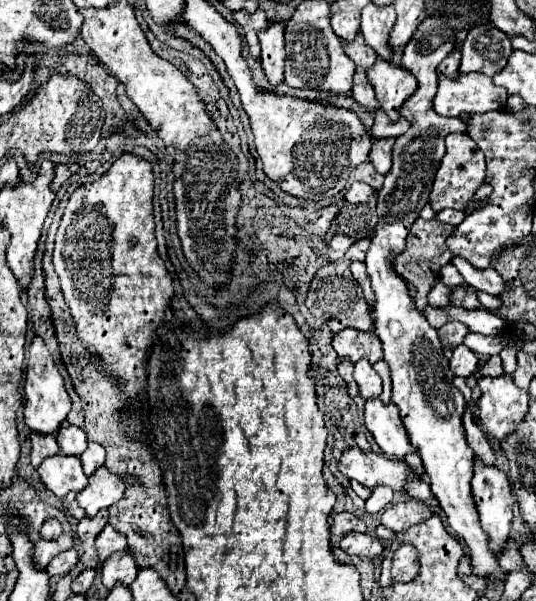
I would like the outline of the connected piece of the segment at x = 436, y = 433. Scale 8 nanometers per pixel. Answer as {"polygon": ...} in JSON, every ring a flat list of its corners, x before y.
{"polygon":[[428,17,420,23,404,47,402,67,416,77,418,89,400,107,400,115,410,121,410,129,394,143,392,167,384,177,384,187,378,191,378,223,374,227,364,263,368,267,374,289,374,333,380,337,384,347,384,361,388,363,392,375,392,401,400,409,408,439,422,457,424,471,430,477,432,493,444,509,448,525,466,541,470,549,474,573,482,577,498,577,504,581,506,575,502,575,498,567,498,557,488,549,488,539,480,527,478,511,470,495,474,453,466,443,462,427,462,415,466,411,464,395,452,383,454,373,450,371,448,359,442,353,436,329,430,327,424,313,414,307,406,279,394,269,394,257,404,253,410,227,420,217,422,207,428,203,438,163,444,157,444,137,454,131,466,131,466,125,458,117,440,117,432,109,432,99,438,85,436,67,450,53,450,47,454,47,454,39,456,33,444,19]]}

